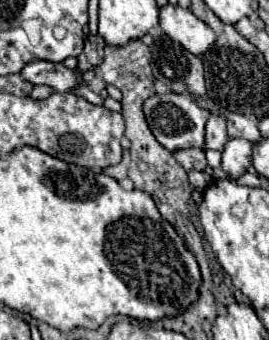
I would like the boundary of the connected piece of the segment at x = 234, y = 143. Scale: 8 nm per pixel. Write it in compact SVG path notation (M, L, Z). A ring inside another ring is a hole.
M242 137L228 139L228 143L224 145L224 151L222 151L220 167L230 177L240 177L250 163L252 163L252 143Z

